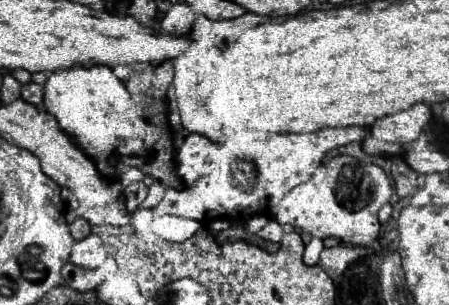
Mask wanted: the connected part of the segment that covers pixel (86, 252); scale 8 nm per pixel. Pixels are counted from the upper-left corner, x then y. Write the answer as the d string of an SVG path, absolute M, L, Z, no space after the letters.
M88 235L80 241L74 241L70 263L82 267L82 269L96 269L100 267L108 257L108 247L98 235Z

